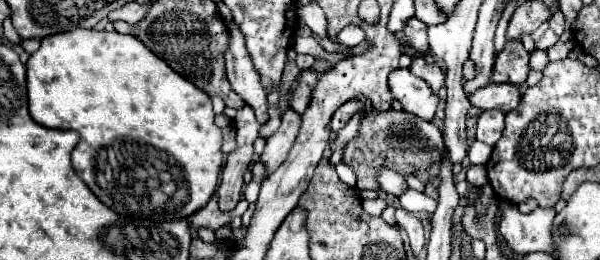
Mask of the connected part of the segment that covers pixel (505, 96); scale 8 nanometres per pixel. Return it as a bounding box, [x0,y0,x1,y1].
[469,84,521,112]

